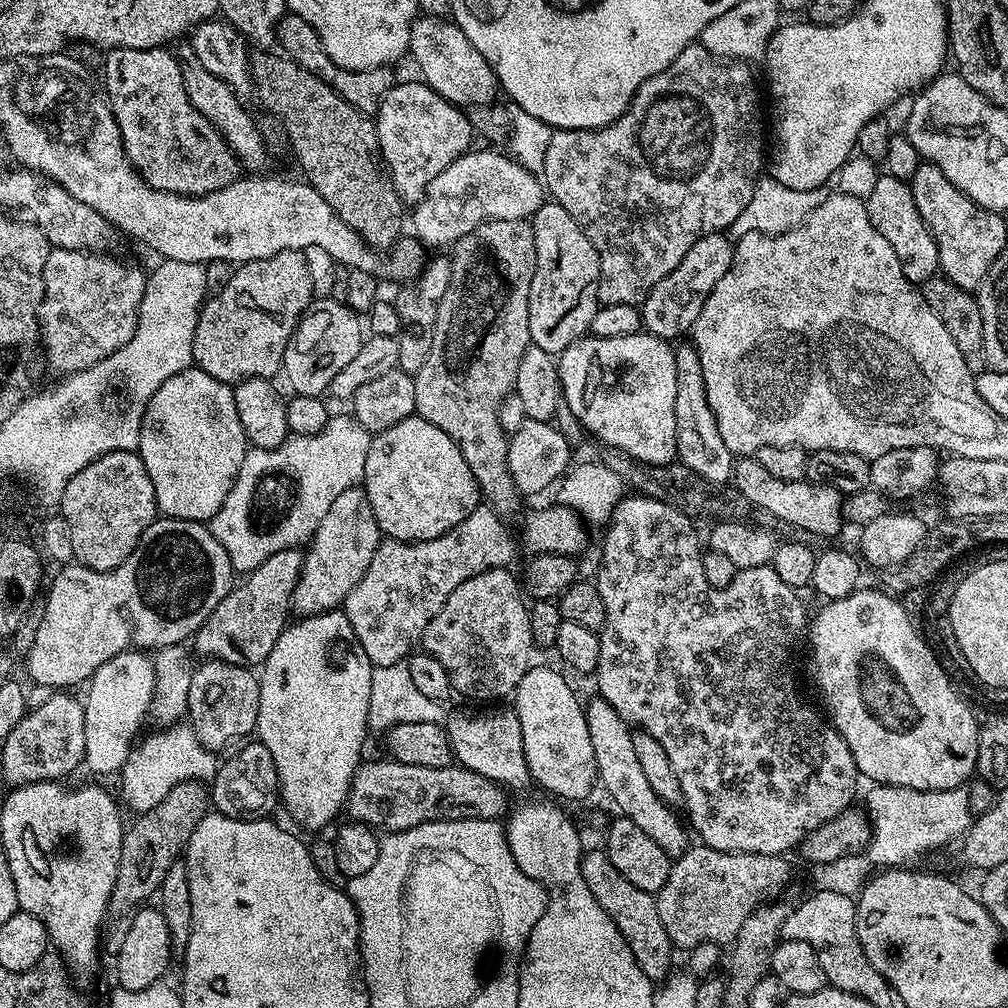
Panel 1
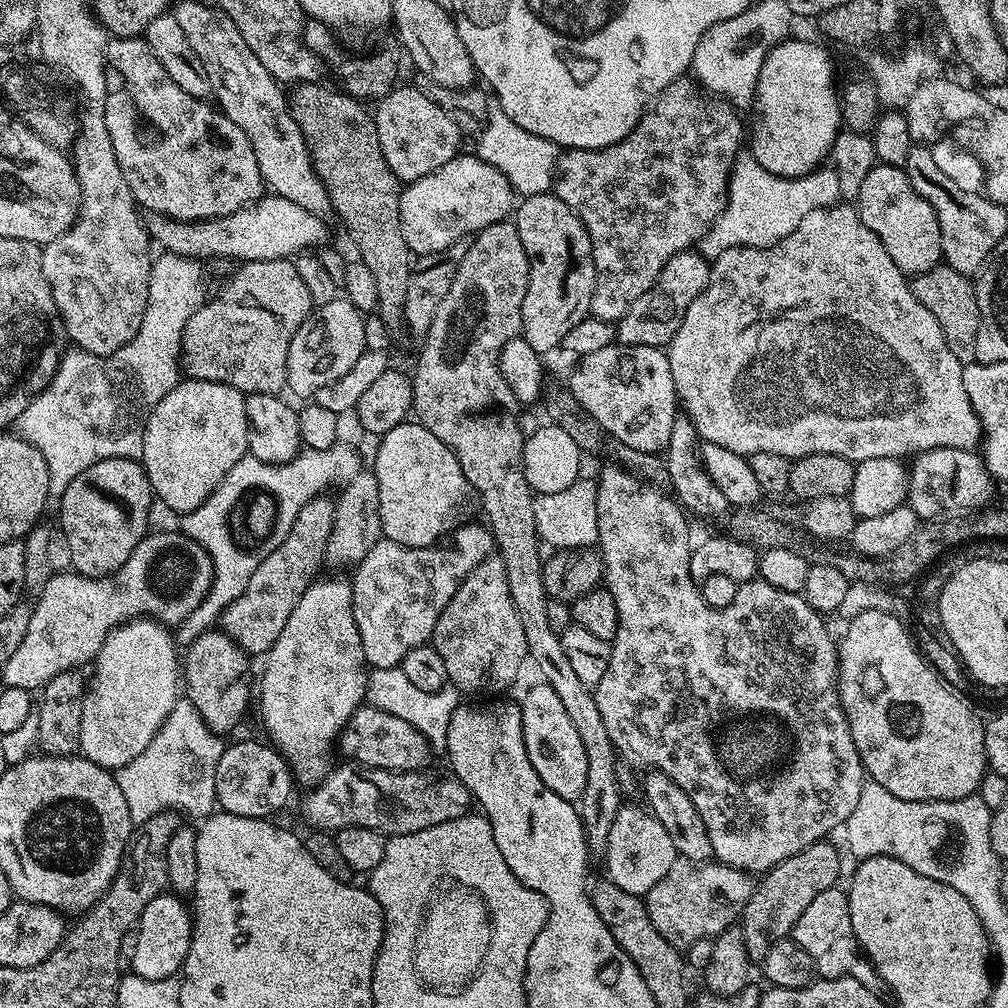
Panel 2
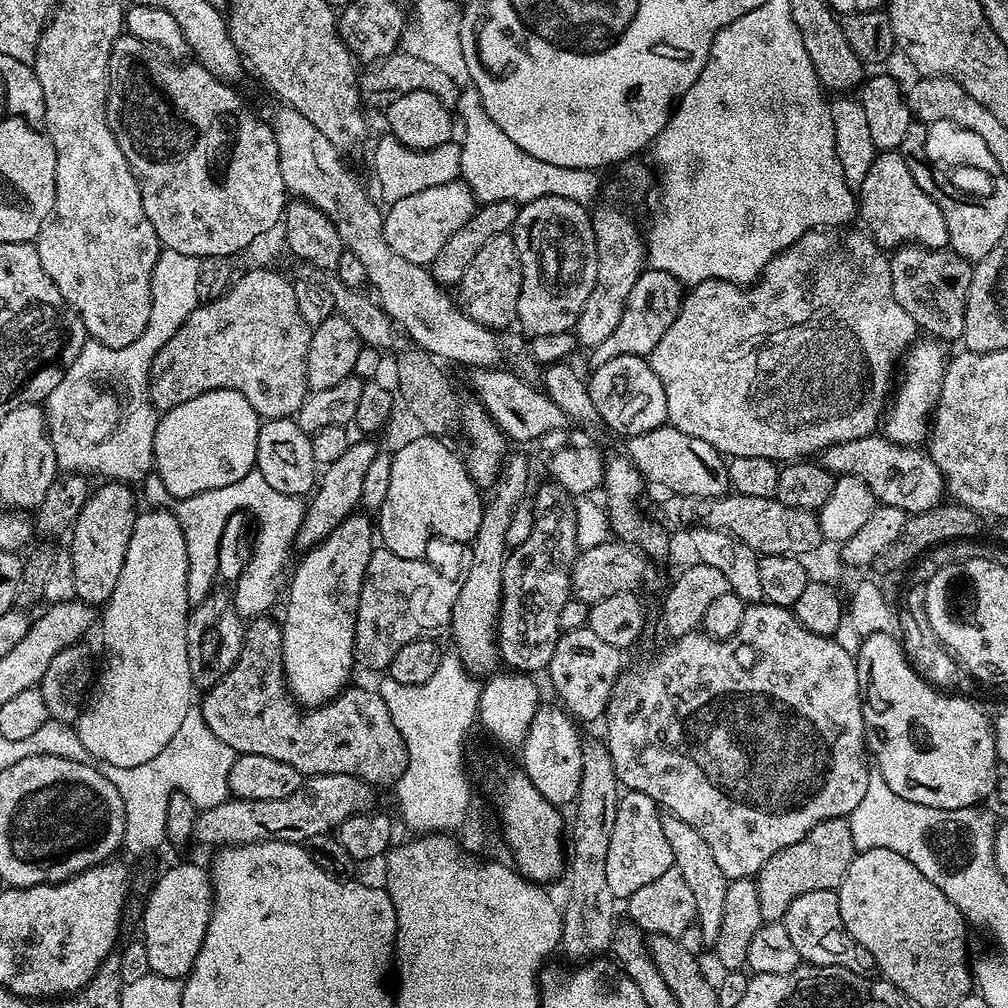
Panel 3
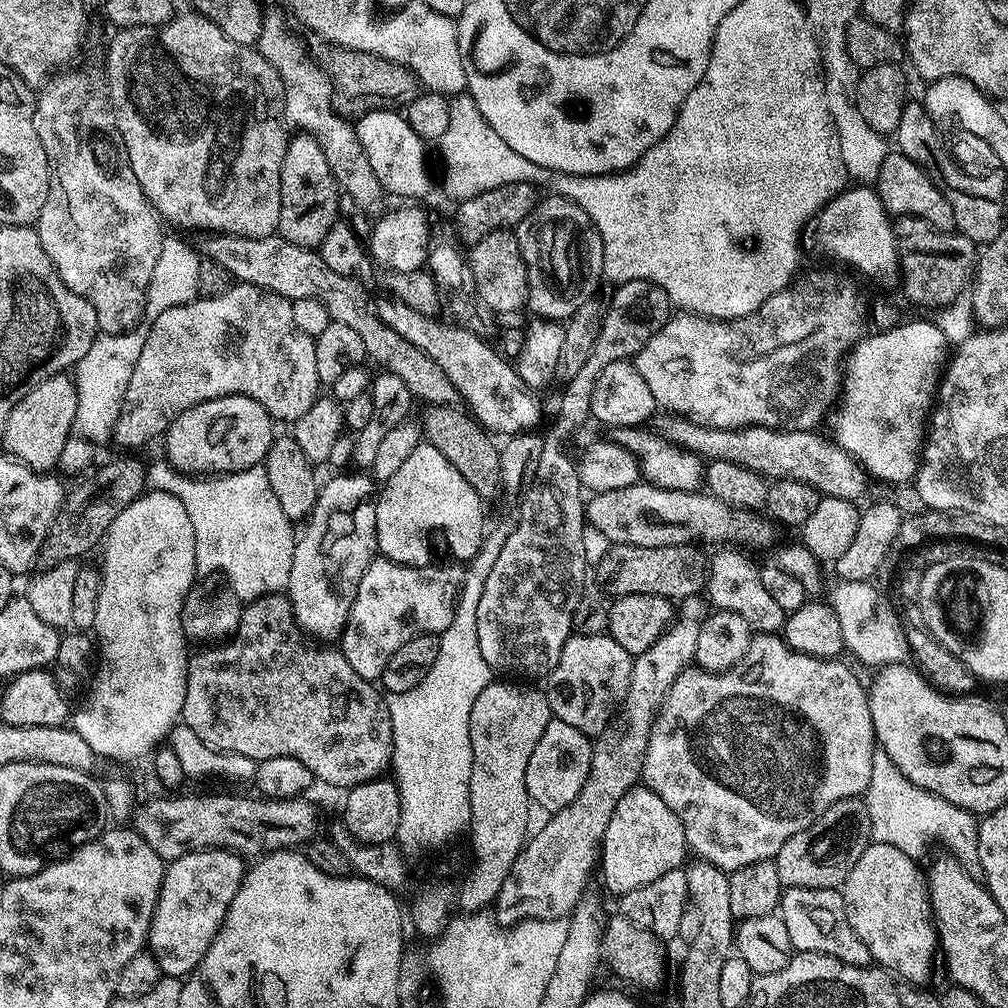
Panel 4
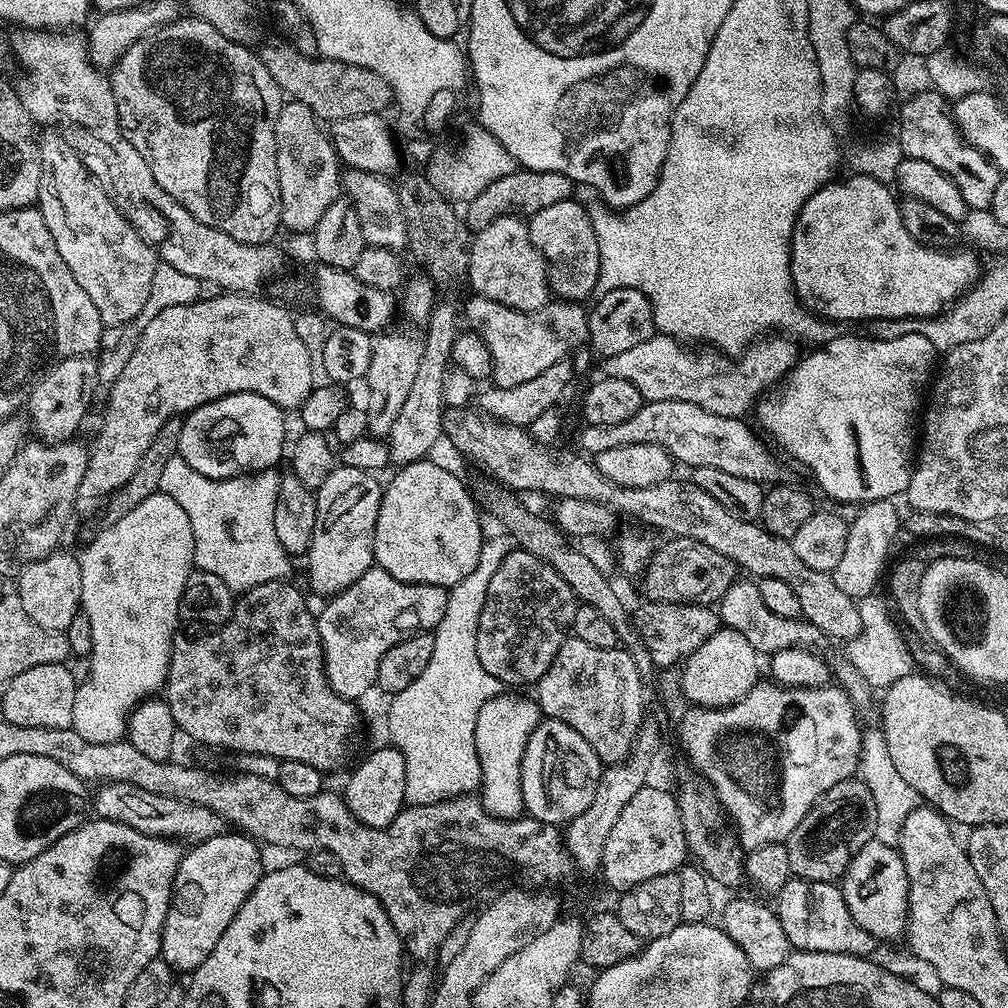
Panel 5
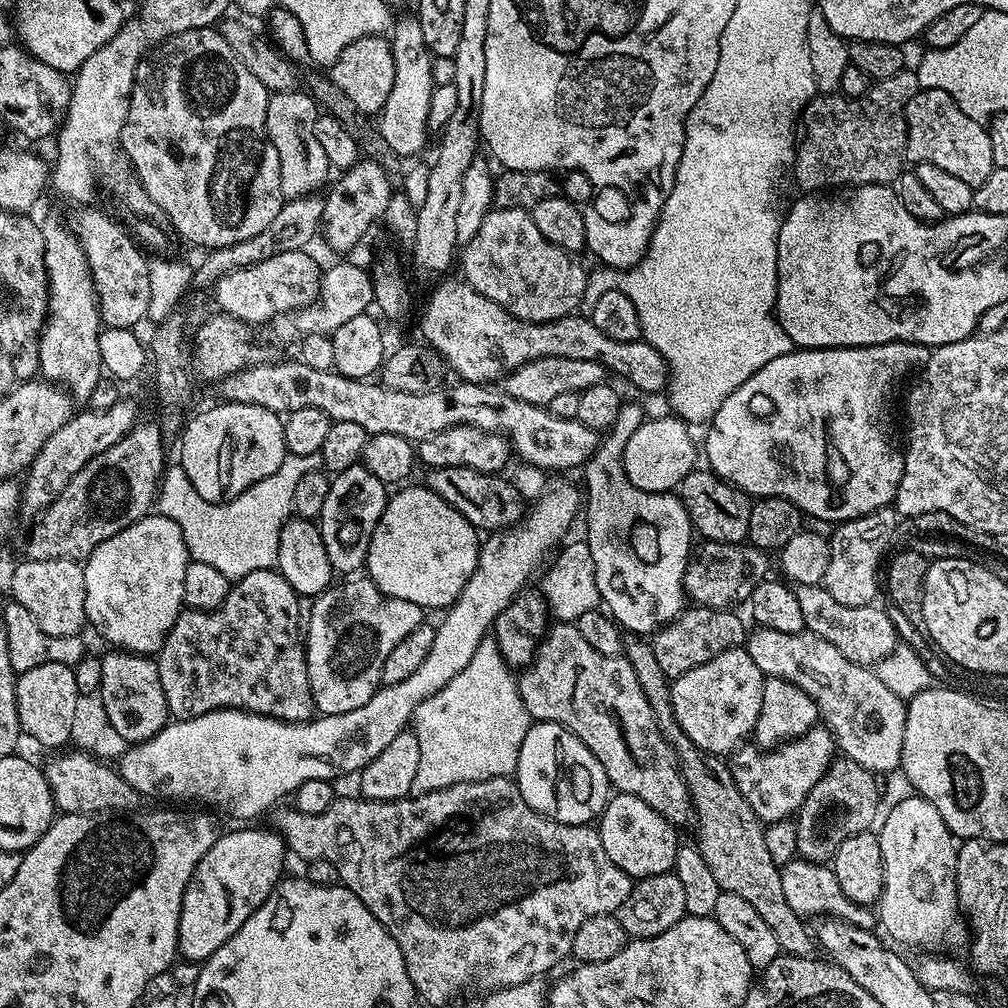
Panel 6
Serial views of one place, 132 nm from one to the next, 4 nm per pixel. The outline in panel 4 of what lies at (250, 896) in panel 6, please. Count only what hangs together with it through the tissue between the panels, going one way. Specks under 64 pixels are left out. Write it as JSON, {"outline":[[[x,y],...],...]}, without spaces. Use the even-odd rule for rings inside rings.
{"outline":[[[223,848],[187,852],[185,856],[171,861],[165,867],[158,902],[152,915],[152,924],[148,927],[146,941],[147,951],[152,953],[165,977],[184,978],[199,966],[206,950],[210,950],[210,942],[214,942],[216,931],[226,918],[226,910],[230,910],[230,902],[234,902],[234,894],[238,894],[238,886],[242,882],[245,871],[245,861],[234,852],[225,852]]]}

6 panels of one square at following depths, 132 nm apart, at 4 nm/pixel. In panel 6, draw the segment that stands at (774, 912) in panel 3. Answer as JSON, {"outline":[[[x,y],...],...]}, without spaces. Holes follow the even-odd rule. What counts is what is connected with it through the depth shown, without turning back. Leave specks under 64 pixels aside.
{"outline":[[[847,758],[832,761],[826,774],[818,778],[818,786],[814,786],[810,794],[806,794],[806,802],[802,802],[795,817],[799,859],[815,864],[831,861],[838,846],[842,846],[846,838],[859,832],[867,832],[877,823],[881,812],[880,788],[876,785],[876,780],[874,773],[866,770],[858,762]]]}

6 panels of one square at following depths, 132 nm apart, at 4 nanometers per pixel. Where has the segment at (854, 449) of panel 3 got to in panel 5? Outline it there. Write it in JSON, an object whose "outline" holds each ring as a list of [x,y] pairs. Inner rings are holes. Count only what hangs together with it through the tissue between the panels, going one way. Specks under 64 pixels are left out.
{"outline":[[[650,400],[634,410],[634,418],[626,418],[626,422],[618,422],[615,426],[585,423],[584,429],[576,436],[576,444],[581,453],[592,458],[602,450],[614,450],[614,446],[662,446],[662,450],[669,452],[677,465],[685,464],[688,470],[710,466],[710,470],[726,470],[726,474],[750,478],[750,482],[765,486],[785,483],[789,479],[787,468],[760,445],[761,437],[757,429],[745,422],[738,416],[710,414],[710,410],[694,406],[694,402]]]}

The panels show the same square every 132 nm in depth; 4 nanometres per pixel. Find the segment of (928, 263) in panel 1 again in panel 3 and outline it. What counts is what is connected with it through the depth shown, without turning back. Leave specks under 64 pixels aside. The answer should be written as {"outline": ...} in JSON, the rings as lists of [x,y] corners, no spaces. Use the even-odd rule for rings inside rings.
{"outline":[[[899,151],[880,152],[870,166],[858,193],[858,216],[864,219],[863,227],[868,235],[885,250],[895,250],[906,244],[920,244],[923,248],[948,248],[946,218],[942,218],[942,210],[938,210],[938,202],[934,202],[934,198],[930,198],[930,194],[926,194],[918,182],[914,182],[914,174],[910,174],[910,166],[906,166]]]}

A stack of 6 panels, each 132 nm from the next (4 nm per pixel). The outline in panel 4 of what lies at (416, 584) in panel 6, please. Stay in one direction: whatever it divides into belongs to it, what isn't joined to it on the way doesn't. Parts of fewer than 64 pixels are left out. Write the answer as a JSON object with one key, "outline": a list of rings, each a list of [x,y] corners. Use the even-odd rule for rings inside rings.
{"outline":[[[421,442],[402,462],[402,467],[379,489],[376,497],[376,547],[379,555],[411,568],[429,567],[428,535],[444,532],[452,552],[461,562],[472,560],[478,554],[486,535],[484,524],[485,501],[446,462],[446,454],[434,446]]]}

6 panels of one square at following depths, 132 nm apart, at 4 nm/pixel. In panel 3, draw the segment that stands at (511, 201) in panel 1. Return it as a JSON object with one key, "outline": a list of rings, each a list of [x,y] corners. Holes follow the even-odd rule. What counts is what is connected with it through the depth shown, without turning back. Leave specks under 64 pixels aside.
{"outline":[[[452,180],[448,184],[430,186],[418,194],[410,194],[410,198],[393,200],[387,207],[384,212],[384,237],[390,250],[394,250],[394,254],[402,254],[406,262],[428,266],[438,250],[442,250],[446,238],[450,238],[458,226],[470,219],[478,207],[478,201],[467,184]]]}

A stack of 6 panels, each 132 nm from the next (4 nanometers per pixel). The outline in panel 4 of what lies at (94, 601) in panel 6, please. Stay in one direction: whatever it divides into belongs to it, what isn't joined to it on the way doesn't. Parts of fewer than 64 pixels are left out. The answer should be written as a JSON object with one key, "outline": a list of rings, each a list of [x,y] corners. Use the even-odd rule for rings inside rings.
{"outline":[[[163,490],[145,491],[134,503],[124,504],[108,528],[108,535],[102,544],[104,564],[100,573],[98,614],[94,625],[100,669],[97,672],[95,669],[84,705],[70,716],[71,727],[82,734],[97,757],[104,759],[105,756],[108,760],[147,757],[153,749],[165,743],[166,737],[181,719],[190,655],[190,644],[182,630],[182,606],[188,591],[198,579],[195,545],[194,525],[190,523],[190,514],[186,514],[186,506],[182,506],[174,494],[166,494]]]}

